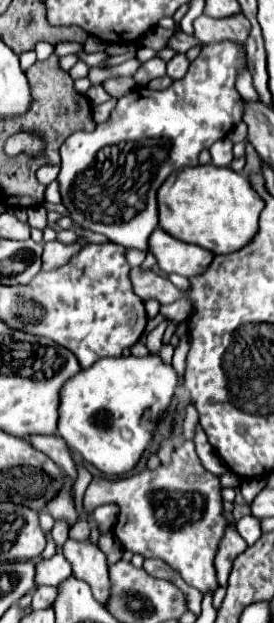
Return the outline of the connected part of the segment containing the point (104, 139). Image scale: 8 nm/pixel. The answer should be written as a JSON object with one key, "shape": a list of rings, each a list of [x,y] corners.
{"shape":[[[231,41],[203,45],[199,57],[189,65],[183,79],[173,81],[165,91],[153,91],[147,87],[133,89],[123,95],[111,117],[99,123],[93,131],[71,133],[59,153],[63,159],[61,173],[57,175],[61,203],[65,205],[69,217],[83,229],[95,231],[119,243],[127,249],[147,249],[149,233],[159,225],[157,217],[157,189],[161,183],[181,167],[199,165],[199,153],[209,149],[215,141],[227,137],[227,133],[241,121],[243,101],[235,89],[237,69],[245,65],[245,47],[233,45]]]}

